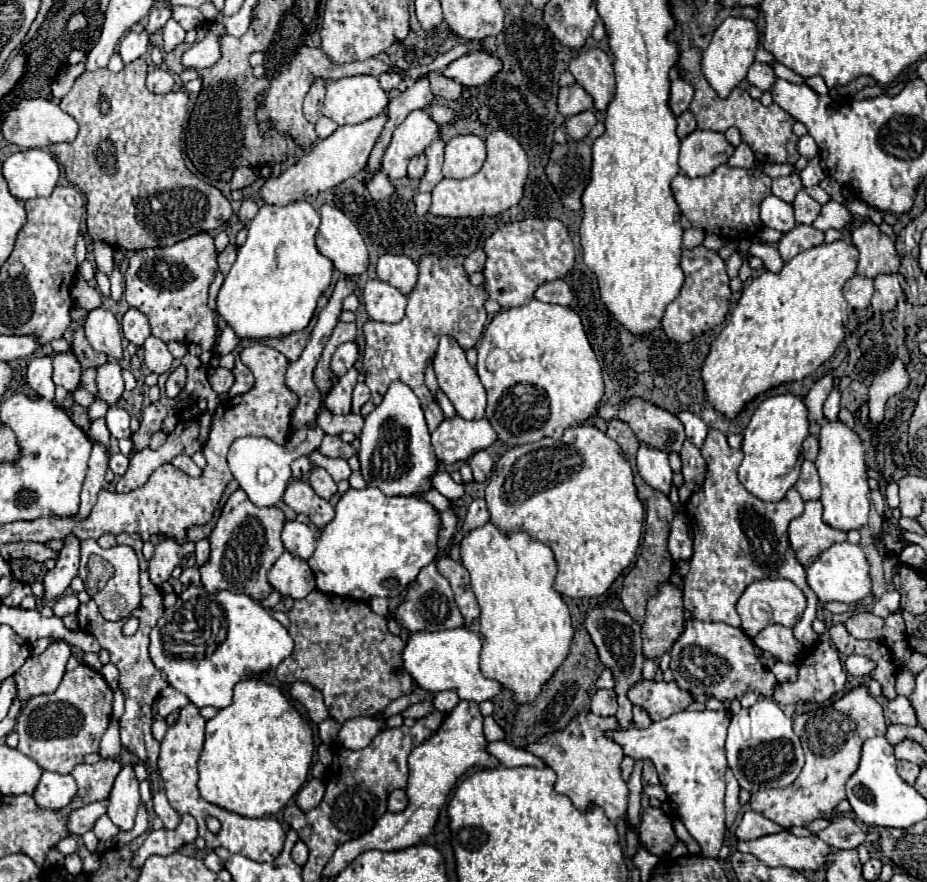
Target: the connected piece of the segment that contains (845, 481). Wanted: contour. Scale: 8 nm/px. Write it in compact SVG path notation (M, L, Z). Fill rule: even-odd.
M842 419L824 421L820 427L820 453L816 459L816 469L822 481L822 505L824 521L830 527L850 531L860 529L868 521L868 475L866 475L866 449L856 431L852 431Z

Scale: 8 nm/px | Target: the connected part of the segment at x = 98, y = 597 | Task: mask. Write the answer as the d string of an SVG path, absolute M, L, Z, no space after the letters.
M86 539L81 541L80 545L80 566L78 576L86 579L86 563L92 555L100 555L104 557L108 563L112 563L114 567L114 577L106 583L106 587L102 587L100 591L96 591L94 595L90 593L90 597L96 601L96 605L100 607L100 613L104 619L108 621L118 621L124 617L130 617L130 613L140 605L140 585L138 585L138 557L134 553L134 549L125 545L115 545L112 549L102 549L94 539Z

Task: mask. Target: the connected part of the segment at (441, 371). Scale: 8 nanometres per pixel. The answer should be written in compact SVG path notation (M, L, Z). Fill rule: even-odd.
M450 335L440 337L440 345L438 345L438 351L436 351L436 357L434 357L434 371L436 371L436 377L438 377L440 389L452 401L452 405L454 405L454 409L460 417L464 417L464 419L482 419L484 417L486 389L480 383L476 369L466 361L466 353L458 345L458 341L454 341L454 337L450 337Z

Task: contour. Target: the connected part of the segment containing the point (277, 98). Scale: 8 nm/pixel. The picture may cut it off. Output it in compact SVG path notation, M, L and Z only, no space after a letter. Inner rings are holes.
M304 45L304 47L300 47L300 49L296 51L296 55L280 69L278 77L272 77L272 79L270 79L270 89L268 89L264 95L258 97L260 101L264 101L264 107L258 109L260 129L266 131L266 129L268 129L266 119L272 119L274 125L276 125L276 129L278 129L280 133L290 135L300 147L310 149L310 147L314 145L314 141L318 139L318 135L316 135L316 131L314 131L314 125L308 123L308 121L304 119L304 115L302 115L302 103L304 103L306 93L310 91L310 85L312 85L318 77L322 77L324 81L336 81L336 79L350 77L350 75L374 75L374 77L378 77L378 75L382 75L382 73L386 73L386 71L398 71L398 69L384 65L384 63L382 63L380 59L376 59L376 57L370 57L370 59L366 59L366 61L352 61L352 63L346 63L346 65L334 65L320 49L316 49L316 47L306 47L306 45Z

